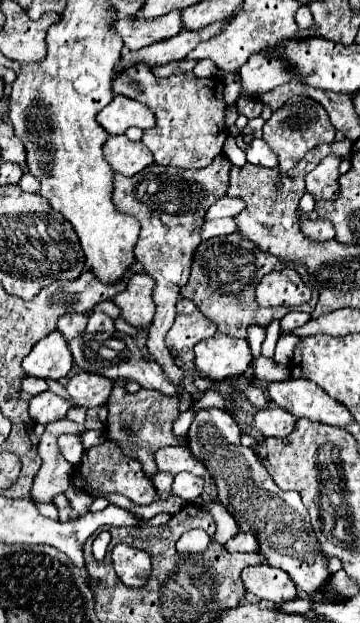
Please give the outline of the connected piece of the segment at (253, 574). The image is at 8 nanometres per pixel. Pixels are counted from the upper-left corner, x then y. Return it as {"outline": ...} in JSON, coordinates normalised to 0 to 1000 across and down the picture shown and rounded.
{"outline":[[[744,904],[683,910],[672,917],[672,933],[683,949],[767,974],[833,958],[833,949],[806,923],[772,910],[750,910]]]}

